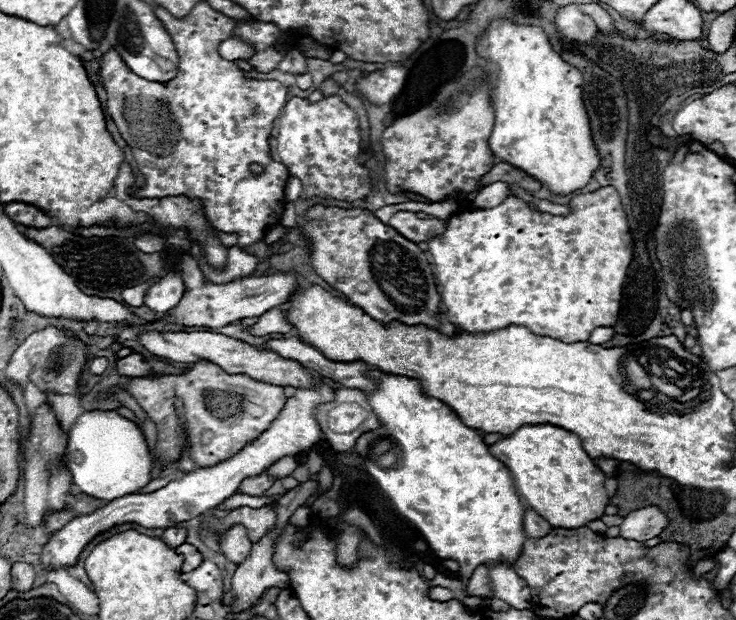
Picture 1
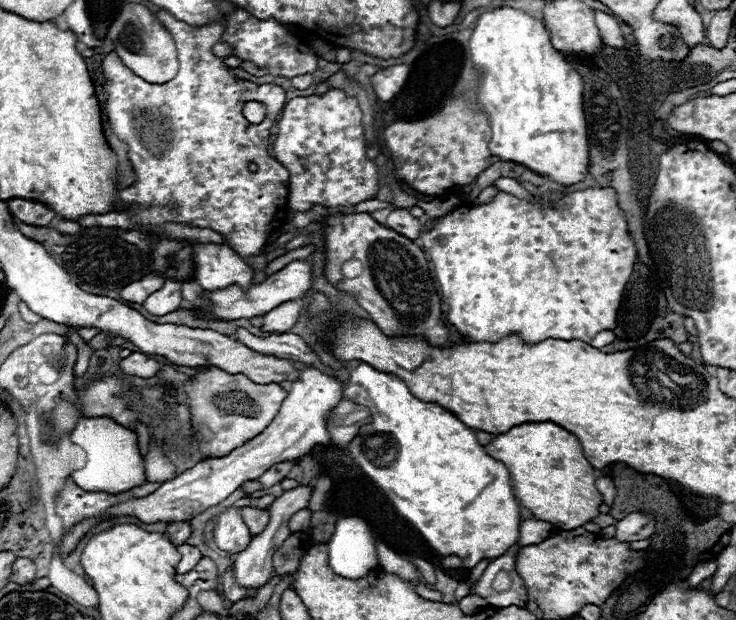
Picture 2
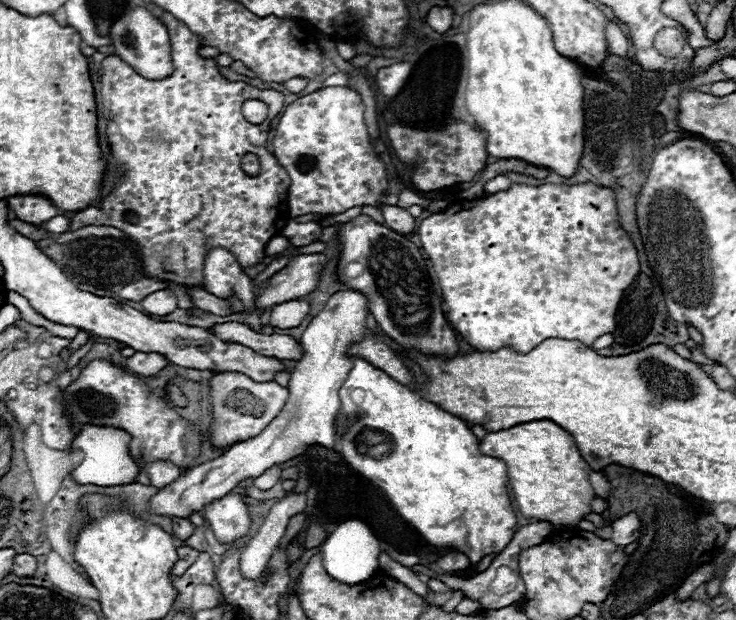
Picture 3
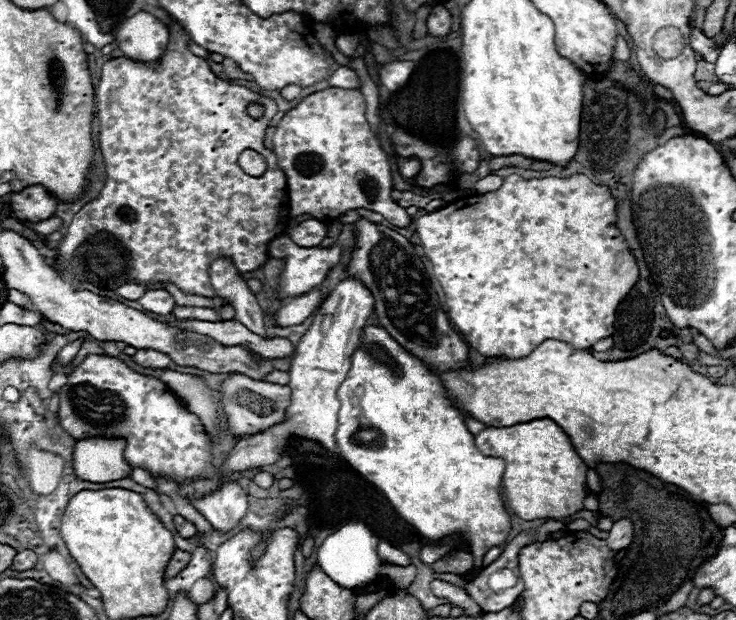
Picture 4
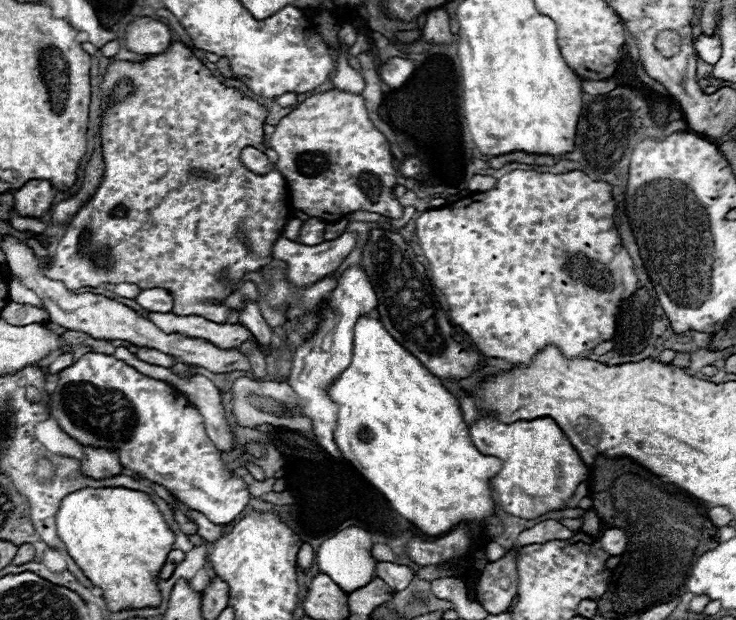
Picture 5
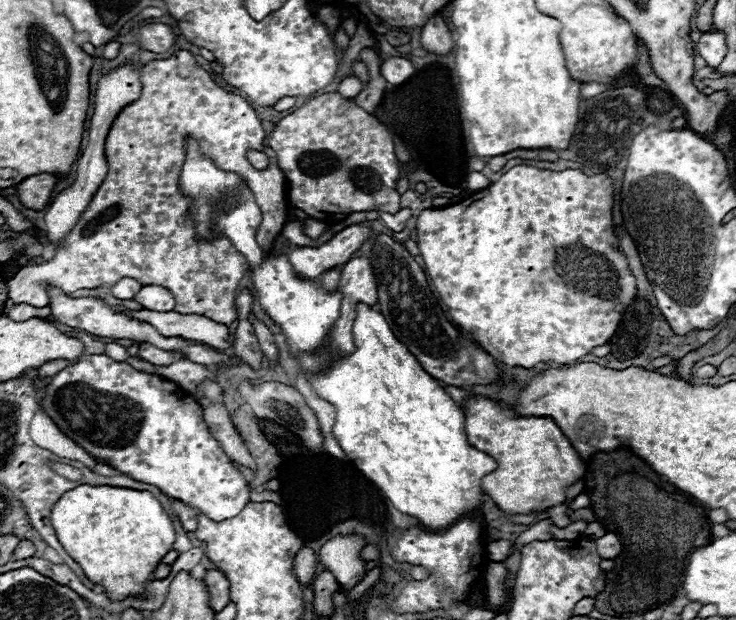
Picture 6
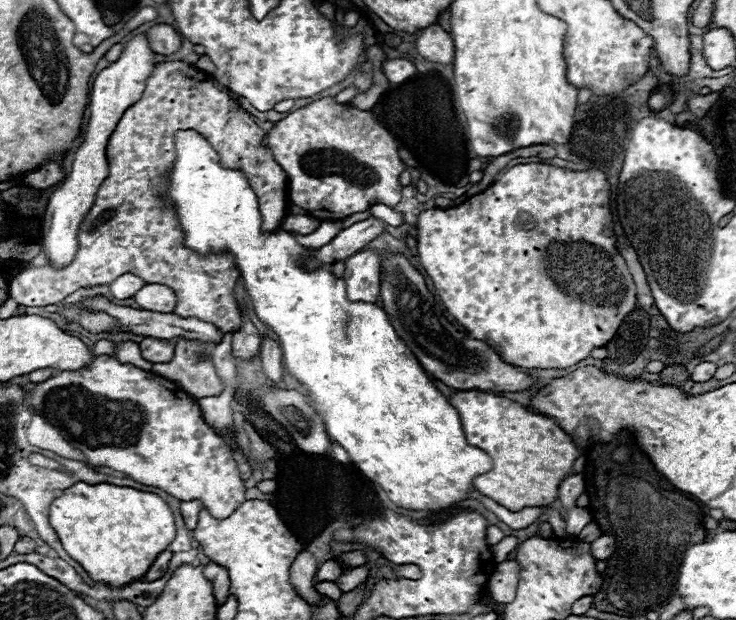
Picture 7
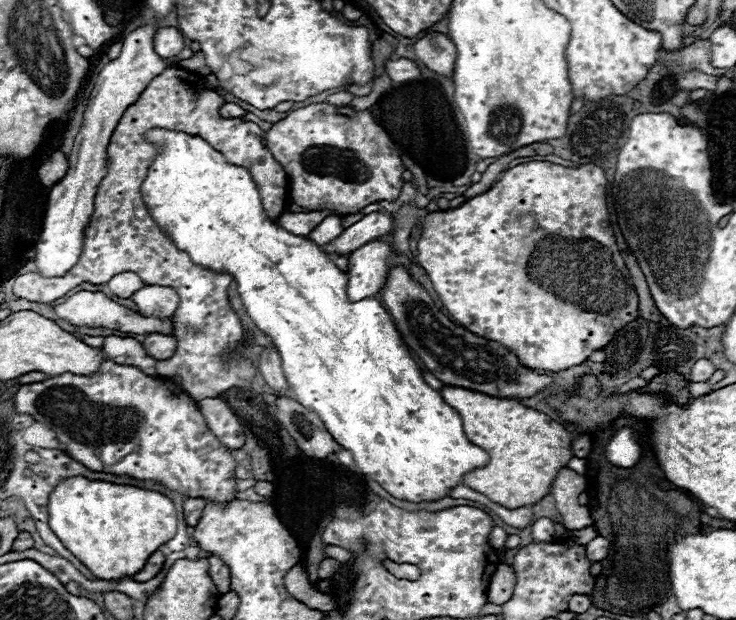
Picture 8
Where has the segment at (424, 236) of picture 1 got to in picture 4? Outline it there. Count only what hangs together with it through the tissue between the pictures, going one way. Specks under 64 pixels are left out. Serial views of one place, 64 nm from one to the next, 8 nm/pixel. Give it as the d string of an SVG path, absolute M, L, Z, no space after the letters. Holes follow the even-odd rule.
M326 88L306 96L276 126L272 150L288 178L290 214L310 214L318 220L338 218L348 210L366 208L382 214L390 224L408 228L412 216L392 202L392 174L386 152L368 126L366 104L358 90Z

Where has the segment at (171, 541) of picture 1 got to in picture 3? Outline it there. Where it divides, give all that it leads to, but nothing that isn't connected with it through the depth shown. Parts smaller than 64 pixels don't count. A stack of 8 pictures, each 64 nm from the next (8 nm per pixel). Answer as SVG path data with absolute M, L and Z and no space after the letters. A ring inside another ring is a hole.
M172 518L172 534L178 540L186 540L194 534L194 524L186 518Z

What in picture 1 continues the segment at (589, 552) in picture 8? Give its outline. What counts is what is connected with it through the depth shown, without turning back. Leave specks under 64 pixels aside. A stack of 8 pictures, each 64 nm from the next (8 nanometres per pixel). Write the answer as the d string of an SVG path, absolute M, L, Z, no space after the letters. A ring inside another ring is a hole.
M646 506L636 512L630 512L620 524L620 530L624 538L644 542L660 536L666 526L668 526L668 518L664 516L664 512L660 512L660 508L656 506Z

